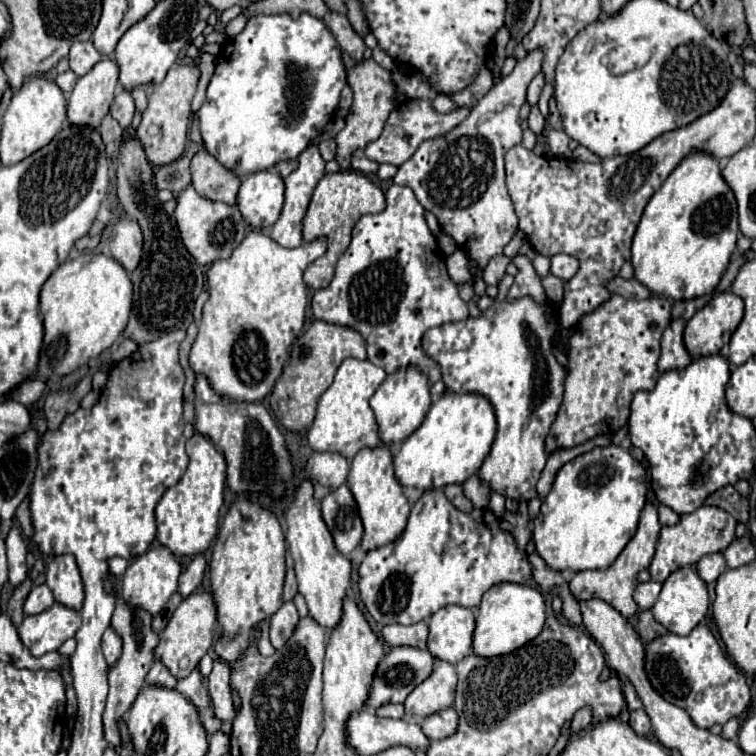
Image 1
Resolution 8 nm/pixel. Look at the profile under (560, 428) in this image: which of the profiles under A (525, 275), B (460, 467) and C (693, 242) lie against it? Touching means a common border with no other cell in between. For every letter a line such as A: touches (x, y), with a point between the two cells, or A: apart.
A: apart
B: apart
C: touches (663, 295)

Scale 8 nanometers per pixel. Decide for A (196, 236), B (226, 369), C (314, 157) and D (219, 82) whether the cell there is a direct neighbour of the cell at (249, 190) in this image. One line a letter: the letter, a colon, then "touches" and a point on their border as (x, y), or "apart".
A: touches (243, 216)
B: touches (259, 228)
C: touches (282, 206)
D: touches (257, 170)

